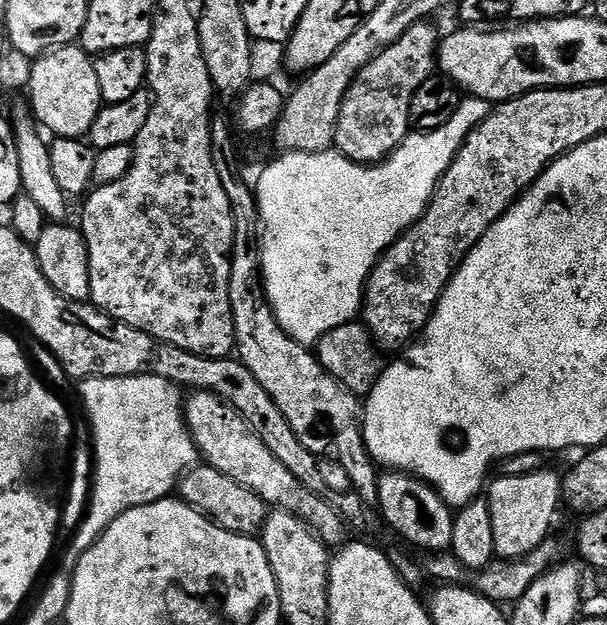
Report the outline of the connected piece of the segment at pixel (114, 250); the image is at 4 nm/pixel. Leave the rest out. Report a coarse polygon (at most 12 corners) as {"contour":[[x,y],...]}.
{"contour":[[147,44],[153,105],[84,197],[89,300],[195,356],[234,351],[235,208],[193,44]]}

